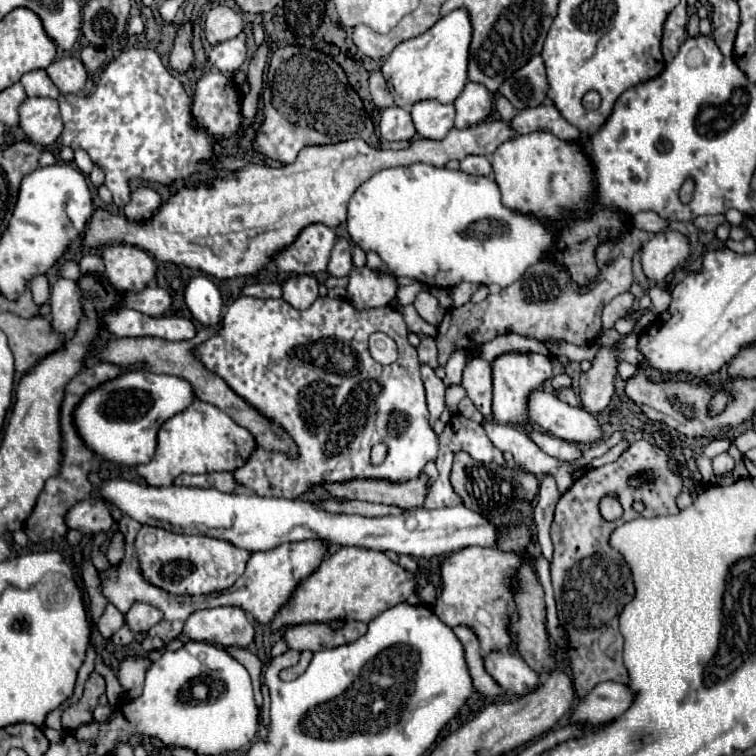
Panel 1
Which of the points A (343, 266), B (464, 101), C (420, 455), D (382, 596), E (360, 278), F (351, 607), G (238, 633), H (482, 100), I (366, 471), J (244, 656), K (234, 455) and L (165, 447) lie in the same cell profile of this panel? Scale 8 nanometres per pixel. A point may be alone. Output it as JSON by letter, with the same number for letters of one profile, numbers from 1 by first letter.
{"A":1,"B":2,"C":3,"D":4,"E":5,"F":4,"G":6,"H":2,"I":3,"J":7,"K":8,"L":8}

